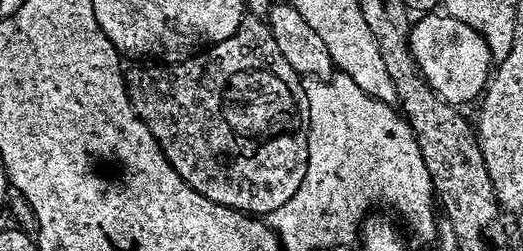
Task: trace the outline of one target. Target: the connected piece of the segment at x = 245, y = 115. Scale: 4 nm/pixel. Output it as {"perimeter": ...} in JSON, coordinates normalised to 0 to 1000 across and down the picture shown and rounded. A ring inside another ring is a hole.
{"perimeter":[[[468,64],[453,96],[453,127],[438,143],[438,159],[423,159],[415,175],[382,195],[367,231],[358,231],[352,247],[335,247],[329,263],[296,263],[304,255],[258,255],[252,279],[245,275],[239,295],[243,331],[243,378],[262,446],[262,462],[293,526],[300,574],[308,590],[312,618],[331,653],[338,701],[361,733],[384,781],[407,797],[415,813],[430,813],[447,837],[463,837],[467,853],[482,861],[514,861],[568,749],[576,749],[576,717],[583,717],[583,669],[587,665],[587,363],[581,315],[566,279],[553,271],[545,243],[545,223],[530,207],[530,171],[522,163],[522,127],[511,108],[509,84],[495,64]]]}

